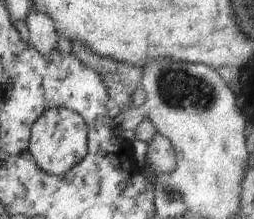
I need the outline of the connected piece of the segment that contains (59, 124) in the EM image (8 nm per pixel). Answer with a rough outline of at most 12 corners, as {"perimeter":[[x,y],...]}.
{"perimeter":[[51,108],[30,131],[37,165],[60,176],[88,152],[85,120]]}

